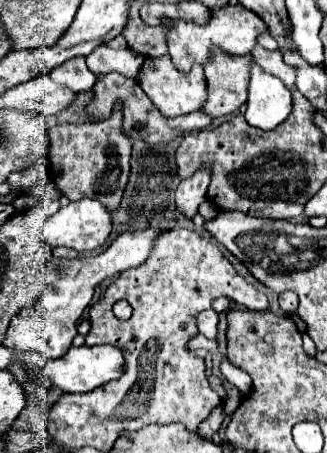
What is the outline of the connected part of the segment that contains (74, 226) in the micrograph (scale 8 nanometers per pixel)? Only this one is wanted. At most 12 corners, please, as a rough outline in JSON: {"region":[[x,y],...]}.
{"region":[[83,198],[59,208],[41,238],[91,252],[107,240],[111,214]]}

